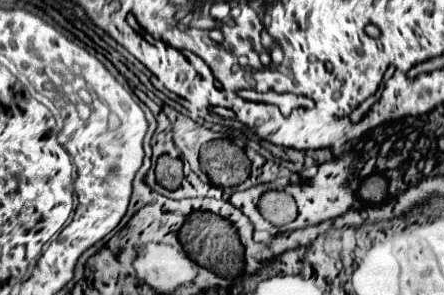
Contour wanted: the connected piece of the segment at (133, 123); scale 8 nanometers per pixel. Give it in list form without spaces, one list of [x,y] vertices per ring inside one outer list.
[[[86,47],[86,49],[101,63],[81,49],[79,49],[79,53],[73,53],[71,57],[81,67],[81,75],[101,75],[99,79],[95,77],[95,79],[89,79],[87,83],[93,87],[97,97],[101,101],[105,101],[107,107],[119,117],[121,125],[115,133],[109,133],[107,137],[93,141],[91,143],[93,149],[85,149],[85,155],[79,155],[79,163],[77,163],[79,177],[75,181],[75,193],[79,199],[79,207],[75,209],[73,221],[49,243],[49,247],[37,261],[39,267],[71,267],[71,263],[77,263],[79,255],[85,249],[89,249],[99,239],[103,239],[109,231],[113,231],[129,207],[131,181],[143,163],[143,137],[147,133],[145,113],[133,101],[133,97],[123,89],[123,86],[126,87],[126,85],[118,78],[118,72],[113,64],[102,54],[93,51],[91,47]]]

